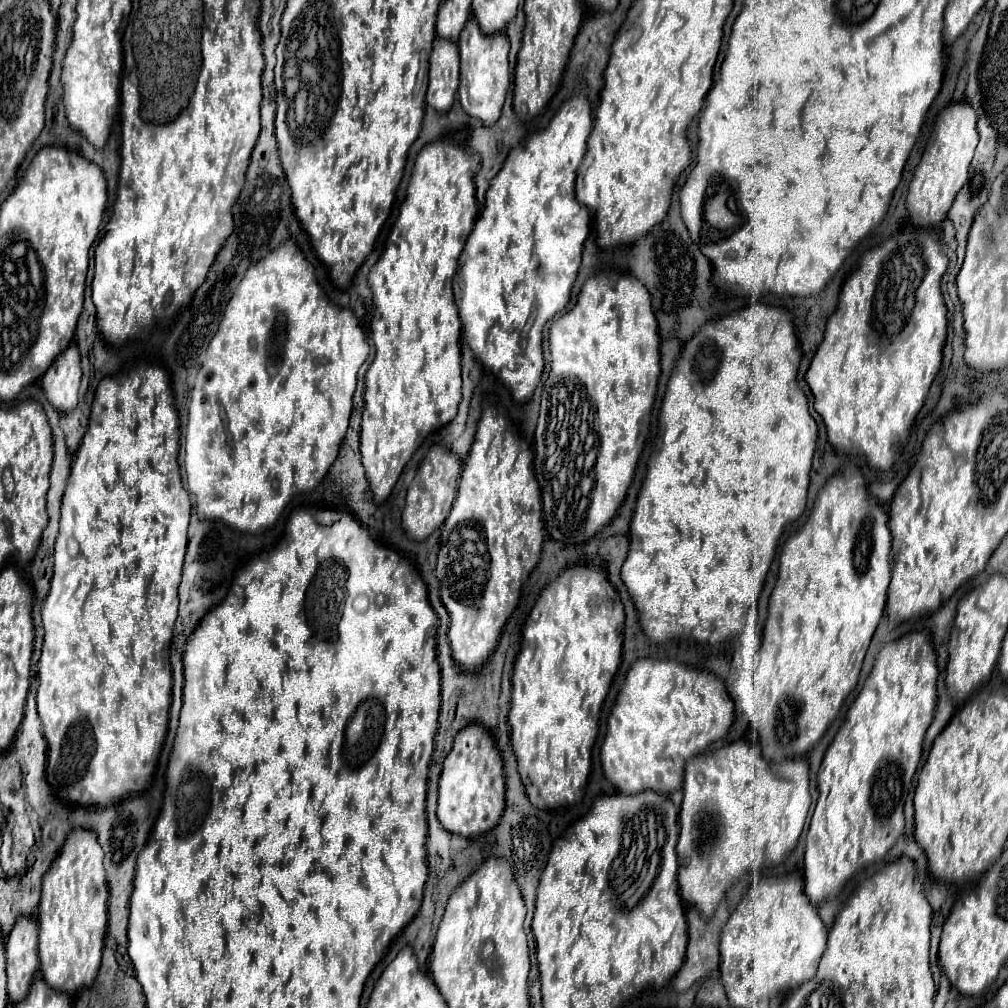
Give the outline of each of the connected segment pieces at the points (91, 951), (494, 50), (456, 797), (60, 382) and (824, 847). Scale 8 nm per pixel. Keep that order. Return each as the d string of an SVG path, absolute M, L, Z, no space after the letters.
M75 829L75 833L67 837L59 857L53 861L51 869L43 877L43 891L39 903L39 959L43 981L51 985L51 989L73 997L83 987L93 985L101 965L101 953L107 933L107 897L109 893L103 871L103 849L95 841L95 833L83 833L83 829Z
M475 19L467 21L461 37L459 37L459 51L461 53L461 83L459 83L459 101L463 105L463 111L475 119L479 119L483 125L491 127L497 123L507 89L511 85L511 69L509 69L509 39L505 33L499 33L499 37L483 37L479 33L479 25L475 25Z
M469 725L455 737L451 753L445 757L443 773L439 777L439 807L437 817L441 825L461 837L477 837L485 831L491 831L503 813L505 807L505 775L503 759L495 741L487 729L481 725Z
M69 345L47 369L41 379L43 391L49 403L59 413L71 413L79 403L79 385L81 385L81 363L79 351L75 345Z
M925 631L909 633L897 641L887 643L879 651L861 693L849 707L847 719L825 751L817 773L819 801L811 819L805 849L805 895L813 905L839 895L843 885L857 869L883 859L897 837L905 831L903 805L921 761L925 731L935 717L937 677L939 669L935 651Z

